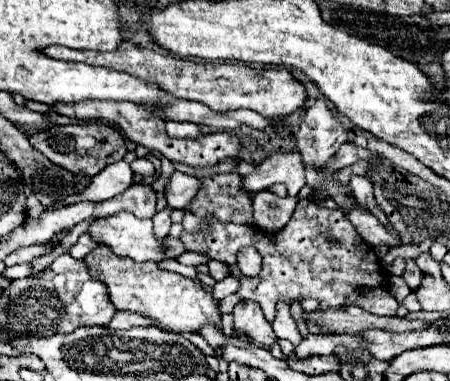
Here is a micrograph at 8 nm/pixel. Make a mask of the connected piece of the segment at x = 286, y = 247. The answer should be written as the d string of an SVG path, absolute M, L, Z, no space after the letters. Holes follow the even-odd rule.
M300 200L292 220L274 234L262 232L260 228L228 224L220 220L210 220L210 230L204 232L182 232L182 244L188 252L204 254L212 260L230 266L230 276L240 280L236 294L242 300L254 300L268 322L276 318L276 304L302 302L304 298L316 298L318 310L348 308L358 306L376 316L394 316L398 302L388 290L388 272L378 264L378 256L372 250L362 250L360 234L352 228L350 220L342 210L328 210L310 200ZM244 246L256 246L264 258L262 272L256 278L246 278L240 274L234 254ZM364 288L364 292L360 292Z

